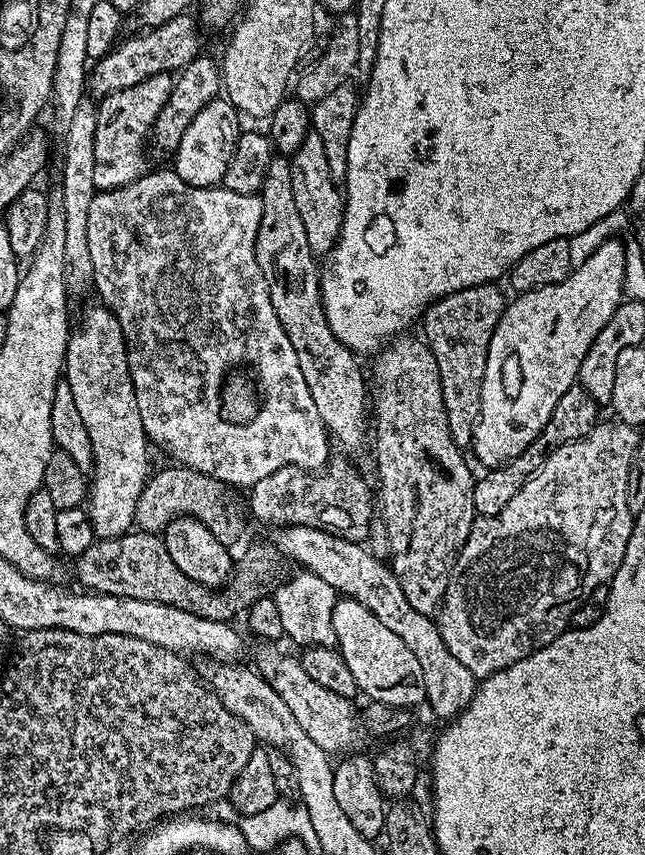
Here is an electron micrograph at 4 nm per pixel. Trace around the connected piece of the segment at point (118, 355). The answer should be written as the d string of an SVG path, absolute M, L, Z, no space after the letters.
M97 306L85 310L84 317L80 320L80 329L77 327L68 338L63 375L70 386L70 391L74 393L74 403L77 404L82 423L86 426L86 434L90 434L90 446L94 454L90 487L87 489L86 497L92 529L101 540L122 536L136 523L138 498L150 475L150 467L148 468L150 441L142 426L142 414L138 414L138 398L134 394L130 378L128 347L124 341L122 326L109 308Z

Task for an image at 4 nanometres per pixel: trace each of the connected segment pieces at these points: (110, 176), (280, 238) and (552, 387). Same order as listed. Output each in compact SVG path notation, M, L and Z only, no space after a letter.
M169 73L154 74L138 86L126 86L106 99L99 101L96 109L98 130L94 130L94 186L98 190L121 188L134 182L146 171L144 165L144 143L150 140L150 133L162 106L170 98L173 77Z
M284 154L273 155L270 170L266 170L266 178L258 193L262 202L262 222L258 222L258 238L256 239L256 257L258 266L266 278L266 286L270 294L270 302L274 306L274 314L278 314L278 322L282 322L282 330L286 330L286 338L290 338L290 346L294 346L294 355L298 358L298 366L302 369L302 378L306 378L306 386L310 386L310 394L314 398L314 406L318 406L318 414L322 414L322 422L328 435L336 440L348 452L360 452L364 443L370 440L370 424L364 421L364 415L370 412L370 388L366 383L366 372L360 369L357 353L345 344L330 330L330 322L326 318L324 303L320 297L320 278L318 260L310 250L310 242L306 242L306 230L302 227L302 218L298 214L298 206L294 202L294 185L290 183L289 157Z
M613 238L602 242L602 246L598 246L596 253L590 258L586 258L586 262L573 267L572 273L562 282L554 282L554 286L542 286L529 292L519 293L515 297L517 300L509 299L507 301L502 318L490 338L490 350L486 358L486 374L482 378L482 386L480 387L480 421L476 423L476 429L472 431L472 442L470 445L471 455L474 457L474 460L474 455L476 455L477 461L475 460L475 463L477 465L479 465L478 463L484 464L483 467L485 469L497 468L514 458L518 458L518 454L522 454L522 450L526 450L526 446L530 446L530 442L534 442L534 438L538 438L538 434L542 434L546 422L550 422L550 414L554 414L554 406L558 406L558 398L562 398L562 394L566 394L566 390L570 390L570 386L577 383L580 367L582 366L582 358L586 358L594 338L598 338L602 326L606 326L606 322L610 322L614 310L626 296L624 291L626 254L624 253L624 244L618 241L619 239Z

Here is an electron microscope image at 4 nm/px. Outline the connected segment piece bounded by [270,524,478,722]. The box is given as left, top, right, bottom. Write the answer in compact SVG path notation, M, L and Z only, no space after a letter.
M289 524L277 527L273 532L276 533L270 536L271 543L275 544L276 549L291 563L293 560L294 563L300 564L296 566L299 566L303 571L318 574L318 578L322 578L322 582L330 582L330 586L334 586L337 593L362 602L370 610L370 614L374 614L374 618L378 618L378 622L382 622L382 626L394 630L394 634L398 634L398 638L402 638L402 642L406 642L406 646L410 646L410 650L414 650L414 658L418 658L418 666L422 666L422 680L426 686L424 699L427 707L432 707L432 712L438 719L448 722L463 712L467 704L474 698L478 687L478 677L470 674L470 670L466 670L466 666L462 666L462 662L458 662L458 658L454 658L454 654L450 654L446 642L442 642L439 623L431 616L418 614L418 610L414 610L414 606L410 606L406 594L402 594L402 586L398 582L398 578L385 561L373 556L363 543L347 536L336 536L321 528Z

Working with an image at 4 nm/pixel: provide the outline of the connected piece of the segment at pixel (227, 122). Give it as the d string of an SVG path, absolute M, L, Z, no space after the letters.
M226 98L211 100L198 115L194 122L186 126L186 134L182 134L182 142L178 142L174 153L174 170L182 182L199 188L215 188L223 181L226 166L230 166L230 158L234 154L234 146L242 131L241 113Z

